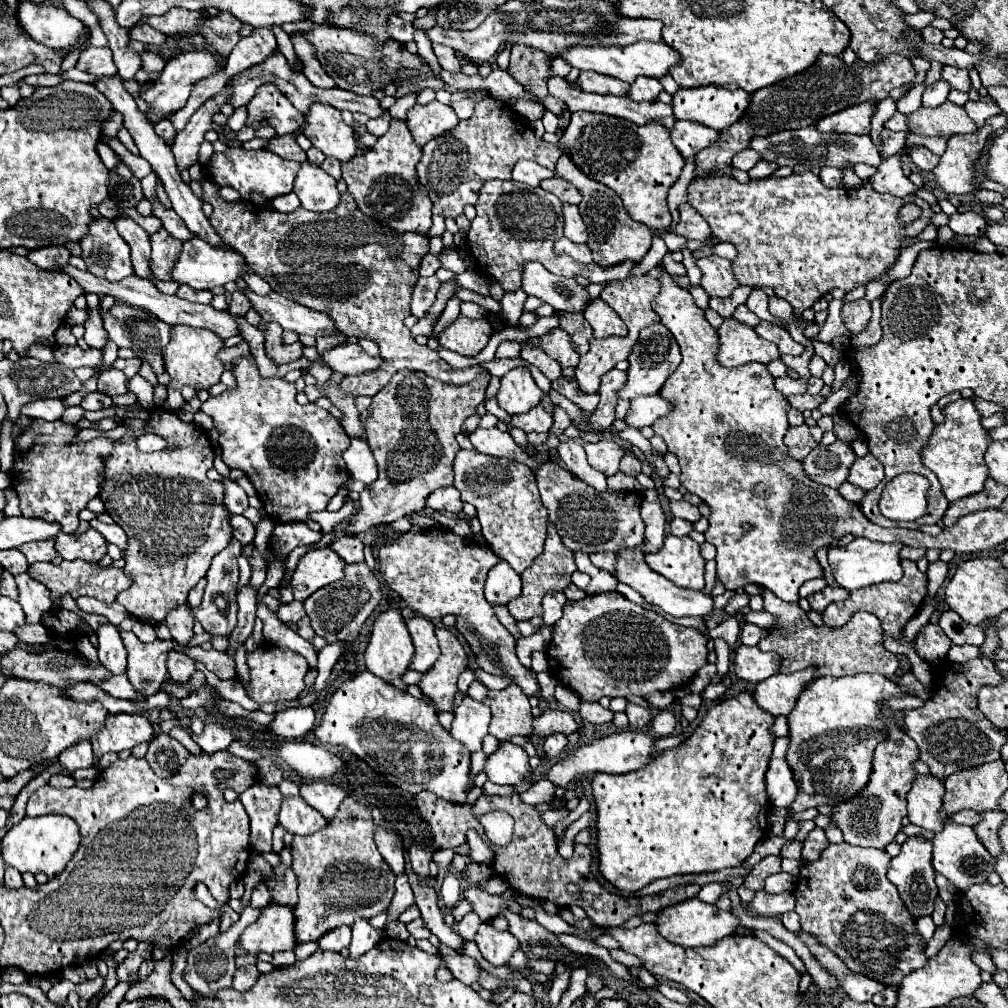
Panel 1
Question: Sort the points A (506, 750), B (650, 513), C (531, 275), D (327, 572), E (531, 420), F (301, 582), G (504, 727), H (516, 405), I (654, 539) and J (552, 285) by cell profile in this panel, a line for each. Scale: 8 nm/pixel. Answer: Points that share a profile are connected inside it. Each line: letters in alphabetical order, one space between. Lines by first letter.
A
B I
C J
D F
E
G
H

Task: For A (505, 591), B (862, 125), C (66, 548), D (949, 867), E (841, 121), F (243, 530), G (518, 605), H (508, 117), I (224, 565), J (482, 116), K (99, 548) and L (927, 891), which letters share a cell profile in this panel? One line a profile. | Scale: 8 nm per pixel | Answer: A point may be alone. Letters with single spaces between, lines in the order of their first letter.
A
B E
C K
D
F
G
H J
I
L

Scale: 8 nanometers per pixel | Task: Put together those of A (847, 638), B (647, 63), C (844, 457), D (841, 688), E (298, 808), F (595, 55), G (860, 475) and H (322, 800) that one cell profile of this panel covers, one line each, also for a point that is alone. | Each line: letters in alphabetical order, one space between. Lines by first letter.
A
B F
C
D
E
G
H

